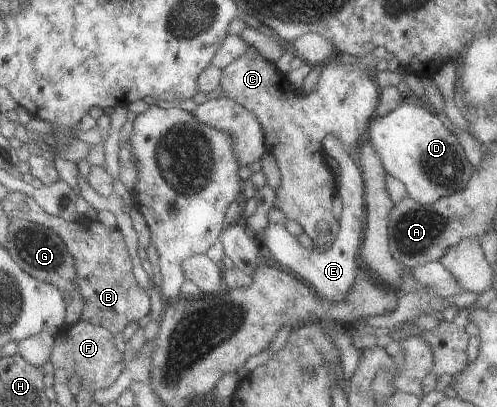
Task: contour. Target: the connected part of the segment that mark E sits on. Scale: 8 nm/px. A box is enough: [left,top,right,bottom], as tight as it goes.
[257,134,364,302]

